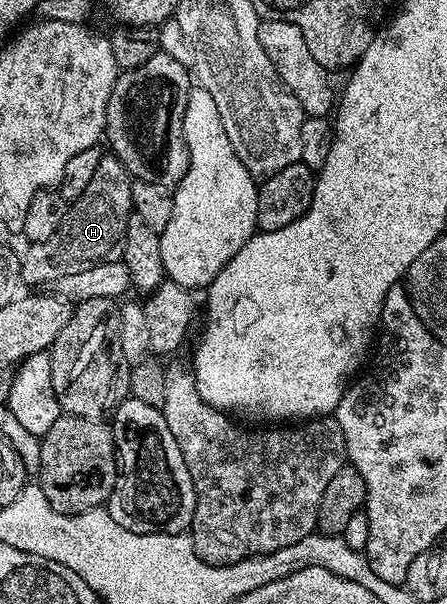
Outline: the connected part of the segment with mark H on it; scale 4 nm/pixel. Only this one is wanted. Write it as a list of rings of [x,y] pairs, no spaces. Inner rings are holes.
[[[104,154],[101,166],[93,174],[85,194],[77,198],[67,210],[65,222],[45,242],[28,243],[27,253],[19,262],[19,278],[24,285],[39,284],[42,280],[58,282],[69,274],[101,266],[101,262],[122,260],[127,245],[127,227],[133,218],[131,207],[132,175],[113,154]]]

